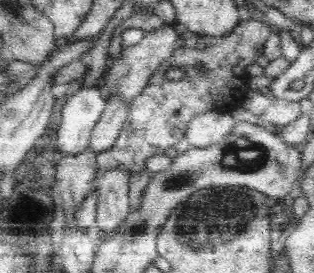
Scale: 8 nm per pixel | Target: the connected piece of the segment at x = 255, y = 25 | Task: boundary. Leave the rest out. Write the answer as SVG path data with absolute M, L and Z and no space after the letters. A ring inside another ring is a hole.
M240 20L234 30L223 37L200 36L193 50L183 46L176 48L174 54L152 74L144 91L130 102L128 120L115 144L110 150L97 154L98 172L118 167L126 167L130 172L145 170L148 158L164 154L185 137L194 116L213 110L230 113L241 105L250 91L251 76L247 70L264 56L271 32L270 26L262 21ZM170 68L184 70L185 78L175 82L167 80L166 73Z

